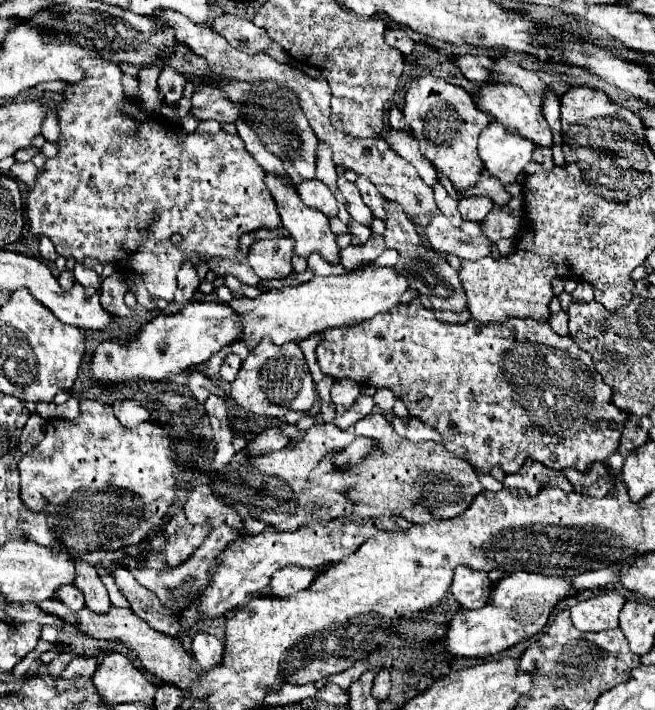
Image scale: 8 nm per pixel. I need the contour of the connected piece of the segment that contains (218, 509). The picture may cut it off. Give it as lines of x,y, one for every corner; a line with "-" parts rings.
200,485
188,493
184,513
186,513
188,521
192,521
192,523
210,525
210,527
228,525
234,531
244,531
244,523
236,515
236,511
232,507
220,503
220,499
216,499
212,495
212,489
208,485

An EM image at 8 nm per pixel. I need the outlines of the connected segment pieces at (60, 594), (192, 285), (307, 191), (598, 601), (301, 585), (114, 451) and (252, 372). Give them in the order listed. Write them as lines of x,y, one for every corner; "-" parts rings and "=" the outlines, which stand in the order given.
64,585
64,587
60,587
60,591
56,591
54,599
62,601
72,611
80,611
84,607
84,597
76,589
76,585
=
184,263
180,273
178,273
178,289
176,289
176,297
174,297
174,303
182,305
182,303
188,303
194,293
198,291
198,275
196,275
196,269
192,267
192,263
=
312,179
312,181
302,181
302,185
298,185
298,193
302,197
302,201
310,207
316,207
320,211
324,211
324,215
336,215
338,209
336,209
336,199
334,195
330,193
330,189
320,183
318,179
=
604,593
586,601
576,603
572,613
572,623
580,631
602,631
618,627
618,613
624,605
624,597
618,593
=
326,565
322,567
284,567
280,571
276,571
276,575
270,581
270,587
274,589
274,595
278,597
286,597
290,593
298,593
302,589
308,589
310,583
322,573
326,571
=
82,399
80,415
72,421
50,419
44,429
44,439
18,463
20,471
20,499
30,511
40,511
50,505
50,521
56,527
60,541
74,551
94,551
94,549
120,549
124,545
134,545
144,537
160,529
168,507
176,495
176,463
170,449
170,437
158,423
140,423
132,429
122,427
110,407
98,401
=
262,339
244,359
236,379
230,383
230,397
246,413
282,419
288,411
308,411
314,405
314,381
298,343
276,347
270,339

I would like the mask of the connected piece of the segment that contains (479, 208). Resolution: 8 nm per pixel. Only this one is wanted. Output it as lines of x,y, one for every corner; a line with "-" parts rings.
476,195
462,199
458,209
464,221
482,221
494,207
494,201
488,195

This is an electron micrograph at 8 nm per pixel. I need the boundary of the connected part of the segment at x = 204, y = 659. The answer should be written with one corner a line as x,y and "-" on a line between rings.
200,631
194,635
190,651
192,651
194,659
200,663
200,667
204,671
208,671
208,667
214,667
216,663
220,663
222,655
224,655
224,643
220,639
216,639
214,635

